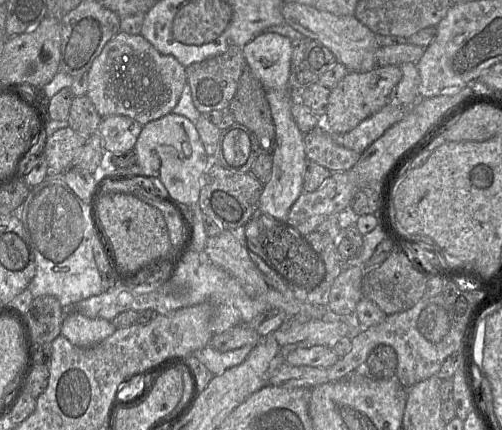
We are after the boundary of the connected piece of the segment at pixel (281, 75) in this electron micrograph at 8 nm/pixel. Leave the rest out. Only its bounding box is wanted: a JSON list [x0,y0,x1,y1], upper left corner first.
[243,33,292,92]

